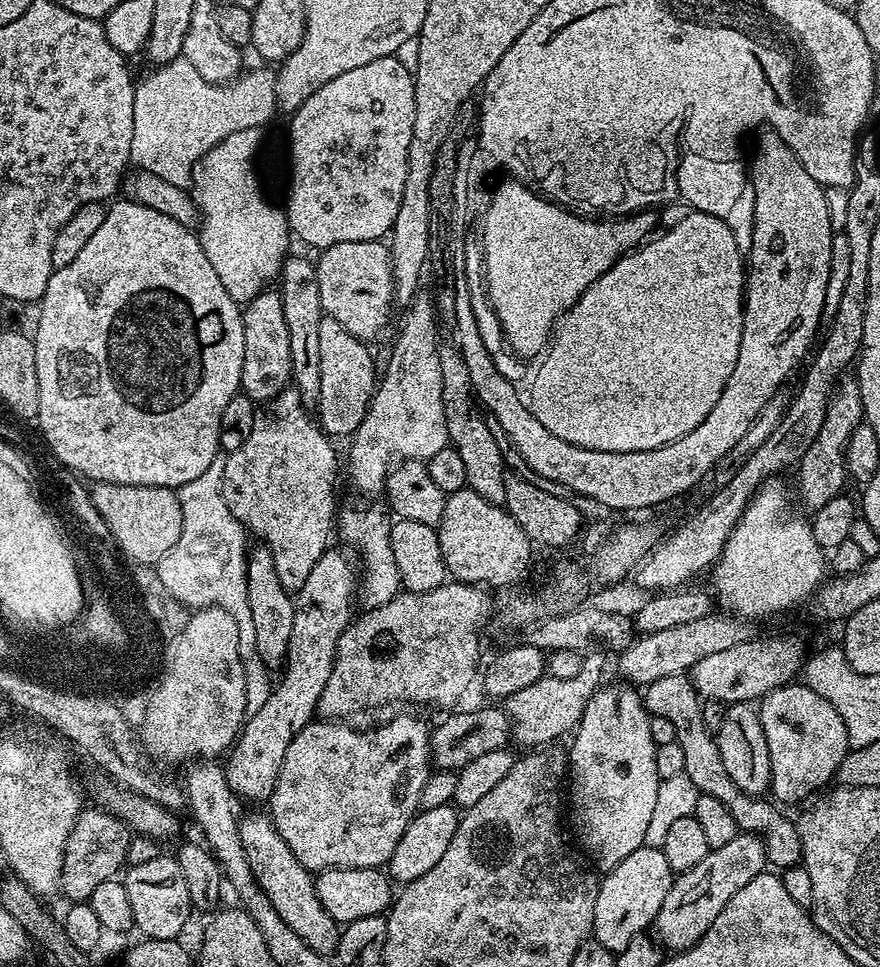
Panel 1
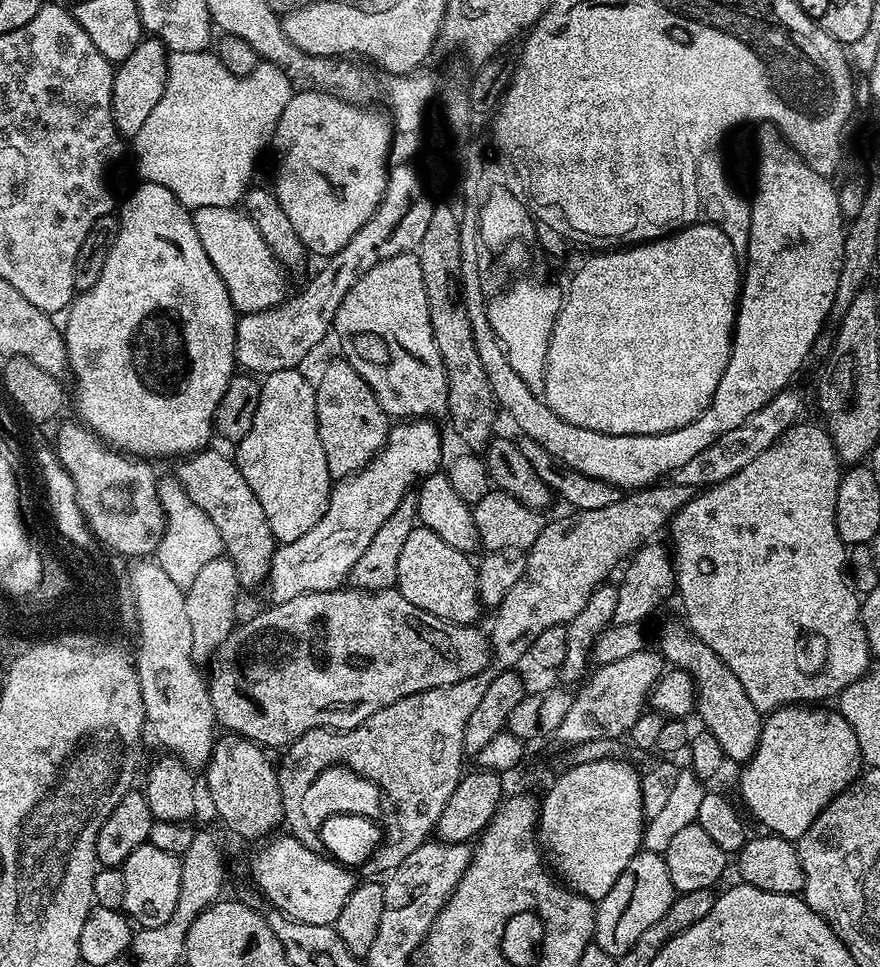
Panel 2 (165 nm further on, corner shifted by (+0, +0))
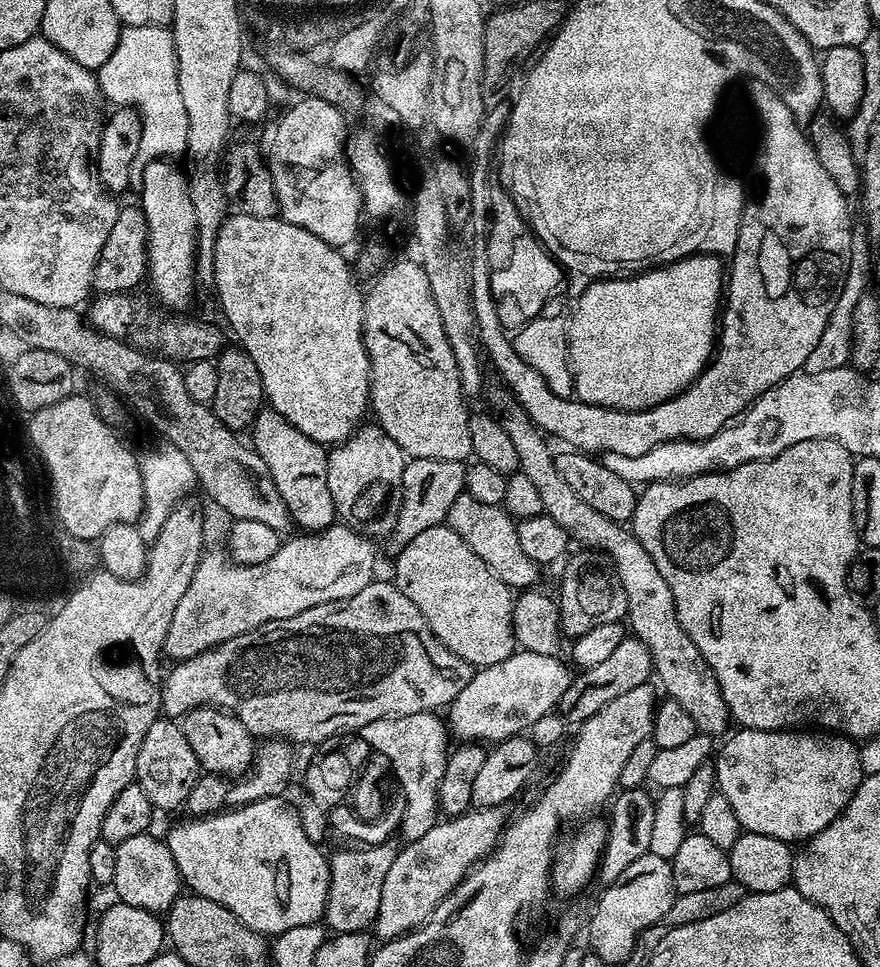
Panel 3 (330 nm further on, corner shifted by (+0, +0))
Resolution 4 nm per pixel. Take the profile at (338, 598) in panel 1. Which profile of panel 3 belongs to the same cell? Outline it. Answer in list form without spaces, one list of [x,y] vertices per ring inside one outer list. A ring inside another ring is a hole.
[[[418,458],[409,459],[405,463],[398,522],[394,522],[394,530],[386,538],[389,557],[395,558],[403,548],[410,546],[410,542],[414,542],[414,538],[418,538],[422,530],[430,530],[430,526],[438,526],[447,521],[454,498],[458,498],[464,491],[465,471],[465,465],[459,460]]]

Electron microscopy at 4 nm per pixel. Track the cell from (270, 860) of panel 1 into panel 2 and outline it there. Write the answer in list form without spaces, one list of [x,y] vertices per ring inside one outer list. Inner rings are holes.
[[[228,734],[225,737],[225,740],[224,737],[217,739],[206,769],[212,808],[234,835],[244,840],[263,841],[277,831],[275,828],[279,824],[285,823],[282,794],[276,777],[277,765],[268,761],[269,753],[261,745],[245,736]]]

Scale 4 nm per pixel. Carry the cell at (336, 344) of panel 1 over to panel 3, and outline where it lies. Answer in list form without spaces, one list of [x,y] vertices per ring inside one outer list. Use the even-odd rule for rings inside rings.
[[[368,423],[357,428],[348,439],[335,445],[328,452],[326,482],[330,486],[330,498],[336,507],[336,515],[343,523],[362,536],[387,538],[394,530],[394,522],[398,522],[398,510],[402,502],[402,474],[406,457],[398,446],[398,442],[394,442],[390,434],[382,431],[379,424]]]

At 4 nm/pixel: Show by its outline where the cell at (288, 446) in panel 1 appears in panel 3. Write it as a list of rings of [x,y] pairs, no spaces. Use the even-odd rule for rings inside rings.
[[[265,407],[256,416],[250,429],[251,447],[266,462],[266,470],[278,486],[278,494],[282,494],[282,502],[292,515],[293,525],[297,529],[307,530],[315,534],[332,527],[337,519],[336,507],[330,498],[330,486],[326,482],[326,466],[328,465],[328,452],[325,445],[314,442],[302,434],[282,414],[278,414],[272,407]]]

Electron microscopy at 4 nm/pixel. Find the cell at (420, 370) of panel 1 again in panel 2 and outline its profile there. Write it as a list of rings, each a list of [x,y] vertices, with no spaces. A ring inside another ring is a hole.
[[[428,418],[397,423],[378,455],[363,470],[343,477],[333,487],[328,508],[314,530],[275,549],[266,581],[266,589],[275,603],[298,598],[300,594],[333,592],[345,583],[358,558],[362,558],[362,550],[370,546],[370,538],[378,534],[378,526],[398,510],[398,502],[413,491],[417,482],[441,467],[444,448],[440,445],[440,432],[432,424],[435,423]]]

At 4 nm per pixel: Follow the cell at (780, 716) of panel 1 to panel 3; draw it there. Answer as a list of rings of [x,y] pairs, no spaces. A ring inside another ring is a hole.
[[[740,728],[727,737],[720,752],[718,768],[722,779],[718,791],[730,802],[738,822],[745,832],[766,834],[789,842],[807,842],[814,834],[826,830],[864,781],[860,749],[857,741],[843,734],[829,734],[824,730],[781,730],[767,732]]]

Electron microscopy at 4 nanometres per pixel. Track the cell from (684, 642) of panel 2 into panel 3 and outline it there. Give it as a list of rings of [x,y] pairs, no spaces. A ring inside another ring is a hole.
[[[502,384],[492,387],[489,385],[484,396],[488,398],[491,413],[500,420],[504,431],[510,435],[510,442],[518,451],[520,471],[538,488],[545,515],[558,522],[575,543],[577,541],[581,547],[591,551],[603,552],[612,561],[622,582],[622,590],[626,590],[627,627],[631,635],[650,650],[655,679],[660,679],[659,687],[668,691],[665,692],[667,699],[678,702],[678,706],[682,706],[682,710],[686,710],[686,714],[694,718],[701,733],[713,738],[719,737],[719,732],[727,733],[730,717],[726,698],[722,698],[722,690],[710,666],[702,658],[698,646],[694,646],[694,642],[690,642],[690,634],[682,630],[674,606],[674,594],[670,594],[666,578],[662,578],[658,566],[650,554],[646,553],[646,548],[627,527],[606,518],[587,505],[578,494],[574,494],[574,490],[563,481],[562,474],[558,473],[553,449],[550,450],[546,444],[547,437],[540,431],[531,413],[523,410],[511,391]]]

